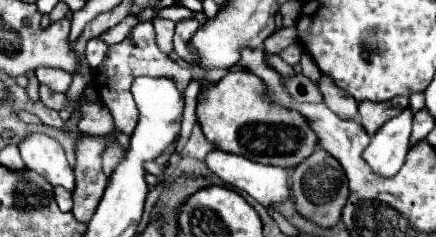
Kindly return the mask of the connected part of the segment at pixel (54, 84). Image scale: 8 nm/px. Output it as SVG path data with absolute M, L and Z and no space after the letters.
M39 68L35 71L39 83L48 85L56 93L66 93L72 82L72 75L58 68Z

